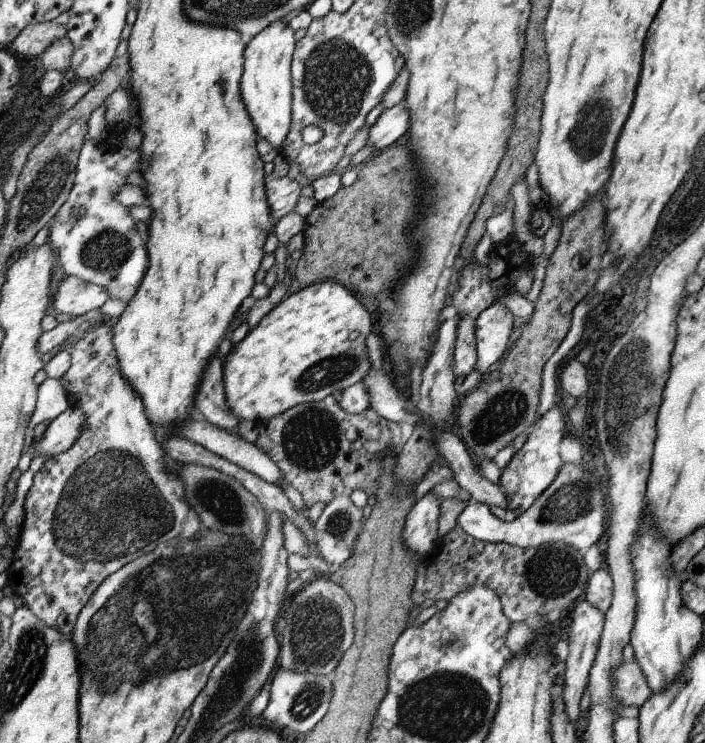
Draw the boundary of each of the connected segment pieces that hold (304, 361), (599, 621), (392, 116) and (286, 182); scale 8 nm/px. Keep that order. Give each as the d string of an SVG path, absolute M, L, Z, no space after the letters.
M318 282L302 288L300 291L288 296L286 300L279 302L275 307L272 307L266 313L266 316L263 316L260 322L253 329L249 329L245 337L234 348L230 349L226 356L226 362L223 362L223 391L228 408L240 421L252 420L255 423L267 421L272 417L277 417L279 414L285 413L286 410L296 405L324 401L334 390L342 392L344 389L348 389L349 386L362 382L370 374L370 368L372 368L372 362L366 346L366 338L368 338L371 330L372 320L370 320L368 310L344 286L340 286L336 282Z
M579 600L572 609L572 624L569 636L569 653L565 660L566 668L564 669L564 682L562 698L564 699L565 712L570 722L576 724L580 716L580 698L584 691L587 690L589 683L589 672L592 668L599 640L605 623L605 615L598 609L595 609L588 601Z
M402 100L396 106L384 109L377 122L370 127L366 144L372 146L374 153L378 153L406 135L408 129L409 112L406 101Z
M287 176L273 179L265 183L265 186L268 188L268 204L272 208L272 216L276 222L292 211L302 196L302 187Z

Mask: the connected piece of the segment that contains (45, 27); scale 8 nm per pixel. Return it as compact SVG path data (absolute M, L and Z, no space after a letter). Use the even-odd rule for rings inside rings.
M55 21L32 23L18 34L8 49L13 53L20 54L20 56L39 57L51 42L66 36L66 34L67 28Z

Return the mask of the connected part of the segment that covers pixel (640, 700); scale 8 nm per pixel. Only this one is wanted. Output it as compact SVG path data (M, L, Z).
M622 658L622 662L611 672L611 678L615 682L615 698L626 707L640 708L653 694L636 660L625 662Z

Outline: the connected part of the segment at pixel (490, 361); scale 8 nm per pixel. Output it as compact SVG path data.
M492 303L475 322L477 366L487 376L507 352L510 334L514 330L514 315L502 303Z

